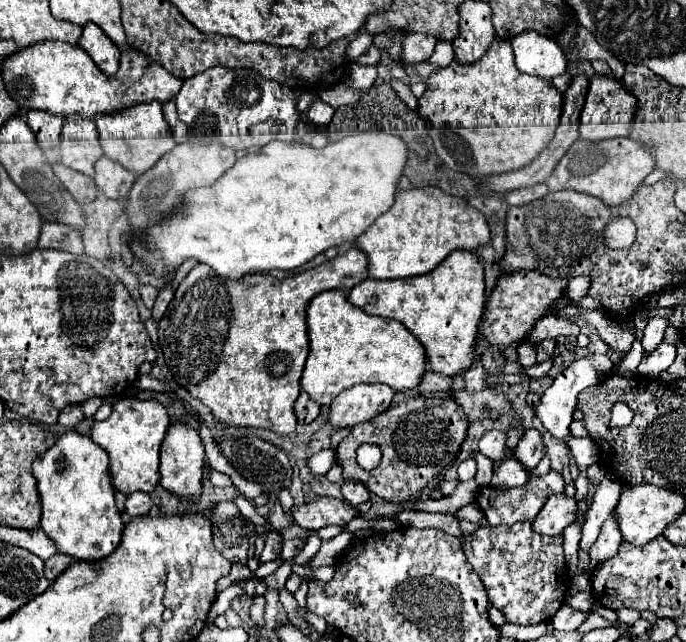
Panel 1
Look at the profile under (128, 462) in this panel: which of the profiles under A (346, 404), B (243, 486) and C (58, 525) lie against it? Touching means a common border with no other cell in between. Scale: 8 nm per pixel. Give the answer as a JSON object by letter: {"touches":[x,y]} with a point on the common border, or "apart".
{"A":"apart","B":"apart","C":{"touches":[108,461]}}

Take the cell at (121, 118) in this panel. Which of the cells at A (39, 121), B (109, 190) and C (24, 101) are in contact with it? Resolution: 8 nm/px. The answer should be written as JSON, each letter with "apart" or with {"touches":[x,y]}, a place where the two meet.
{"A":"apart","B":{"touches":[120,164]},"C":{"touches":[127,107]}}

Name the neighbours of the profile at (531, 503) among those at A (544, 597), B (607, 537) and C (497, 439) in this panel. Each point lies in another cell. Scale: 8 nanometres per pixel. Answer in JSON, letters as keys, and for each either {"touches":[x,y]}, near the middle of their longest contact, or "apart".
{"A":{"touches":[509,525]},"B":"apart","C":"apart"}

